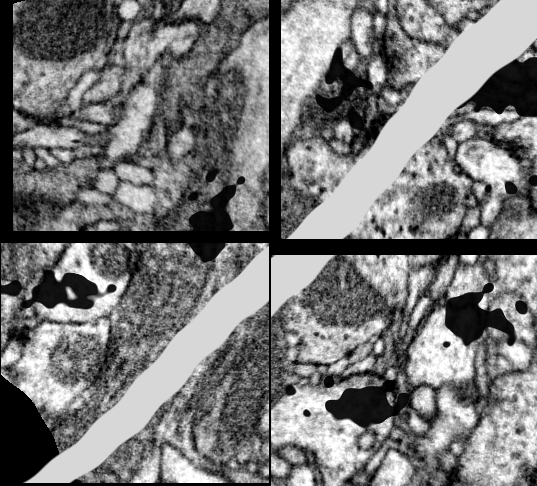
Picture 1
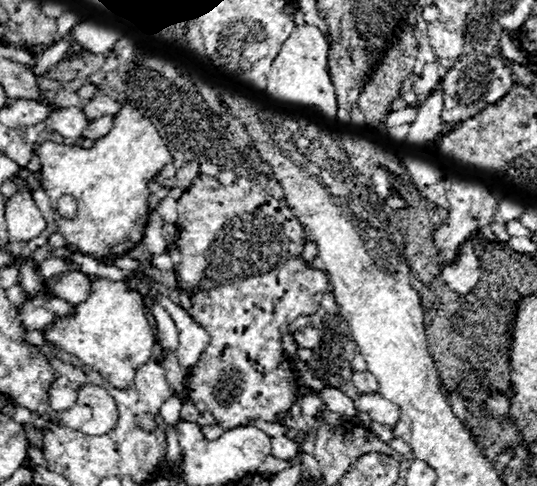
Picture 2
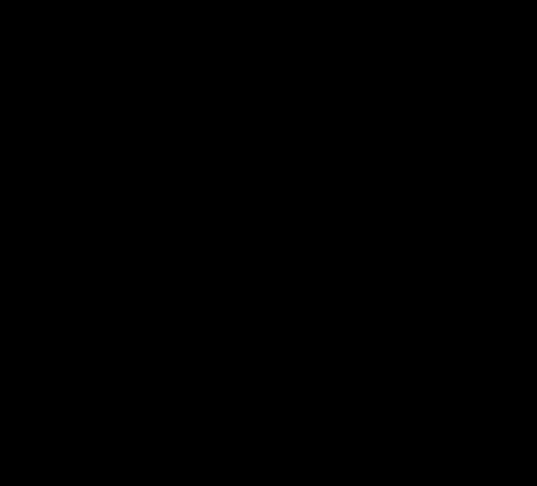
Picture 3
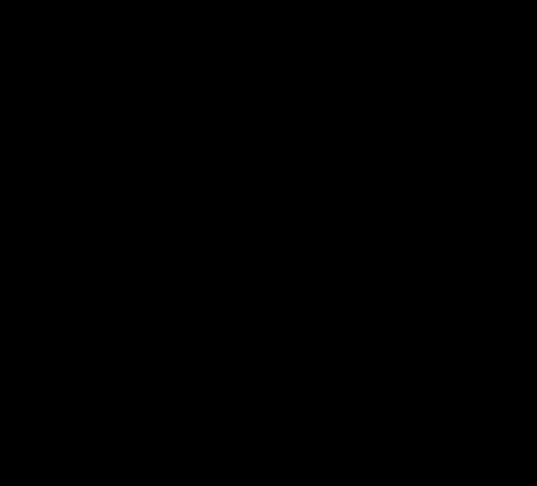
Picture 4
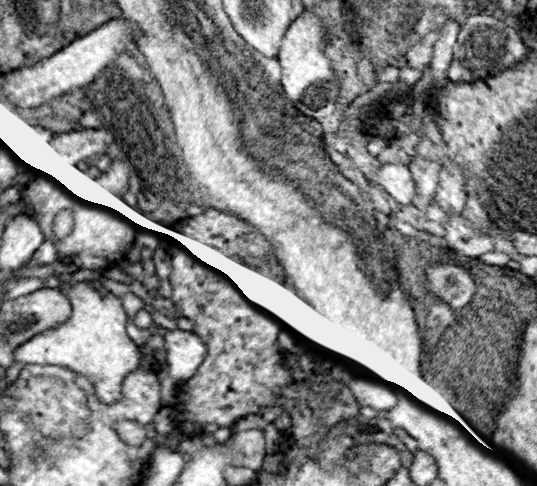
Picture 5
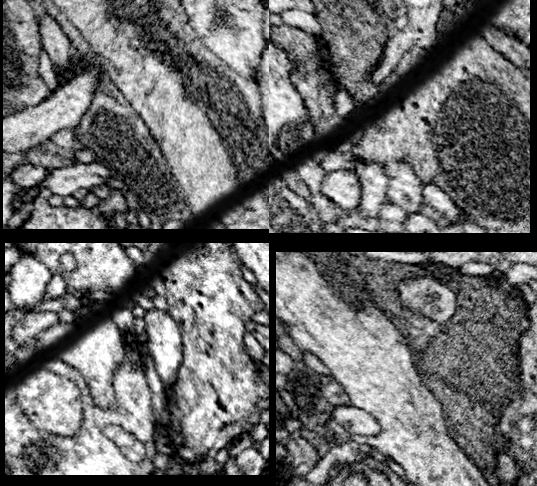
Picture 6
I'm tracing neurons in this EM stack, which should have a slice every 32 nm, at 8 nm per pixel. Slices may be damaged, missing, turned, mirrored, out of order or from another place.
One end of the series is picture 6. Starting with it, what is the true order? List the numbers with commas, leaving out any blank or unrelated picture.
6, 5, 2, 1

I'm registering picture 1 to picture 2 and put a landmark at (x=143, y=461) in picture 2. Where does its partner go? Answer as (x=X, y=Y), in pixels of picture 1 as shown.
(x=534, y=232)

